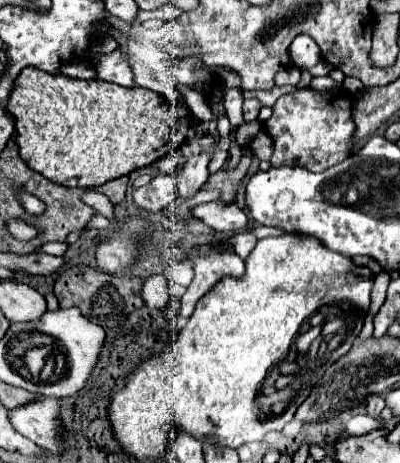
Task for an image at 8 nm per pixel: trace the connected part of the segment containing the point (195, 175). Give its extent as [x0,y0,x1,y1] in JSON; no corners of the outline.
[176,152,210,198]

